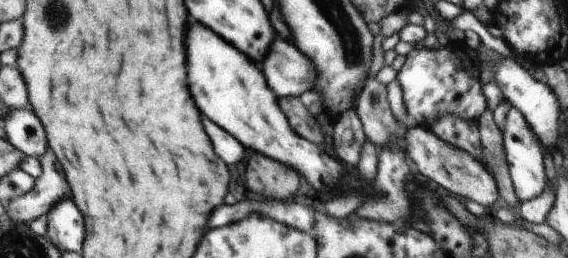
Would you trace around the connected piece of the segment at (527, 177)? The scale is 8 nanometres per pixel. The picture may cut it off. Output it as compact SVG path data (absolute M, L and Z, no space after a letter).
M510 107L506 117L506 125L502 132L506 162L510 177L518 199L521 202L534 199L546 189L546 171L544 169L544 155L538 136L532 131L529 123L519 109Z

